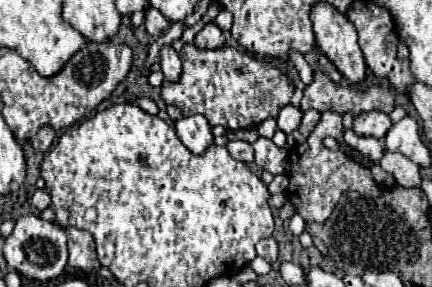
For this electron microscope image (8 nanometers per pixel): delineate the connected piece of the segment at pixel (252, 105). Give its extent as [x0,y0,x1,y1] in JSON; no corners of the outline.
[161,44,293,132]

